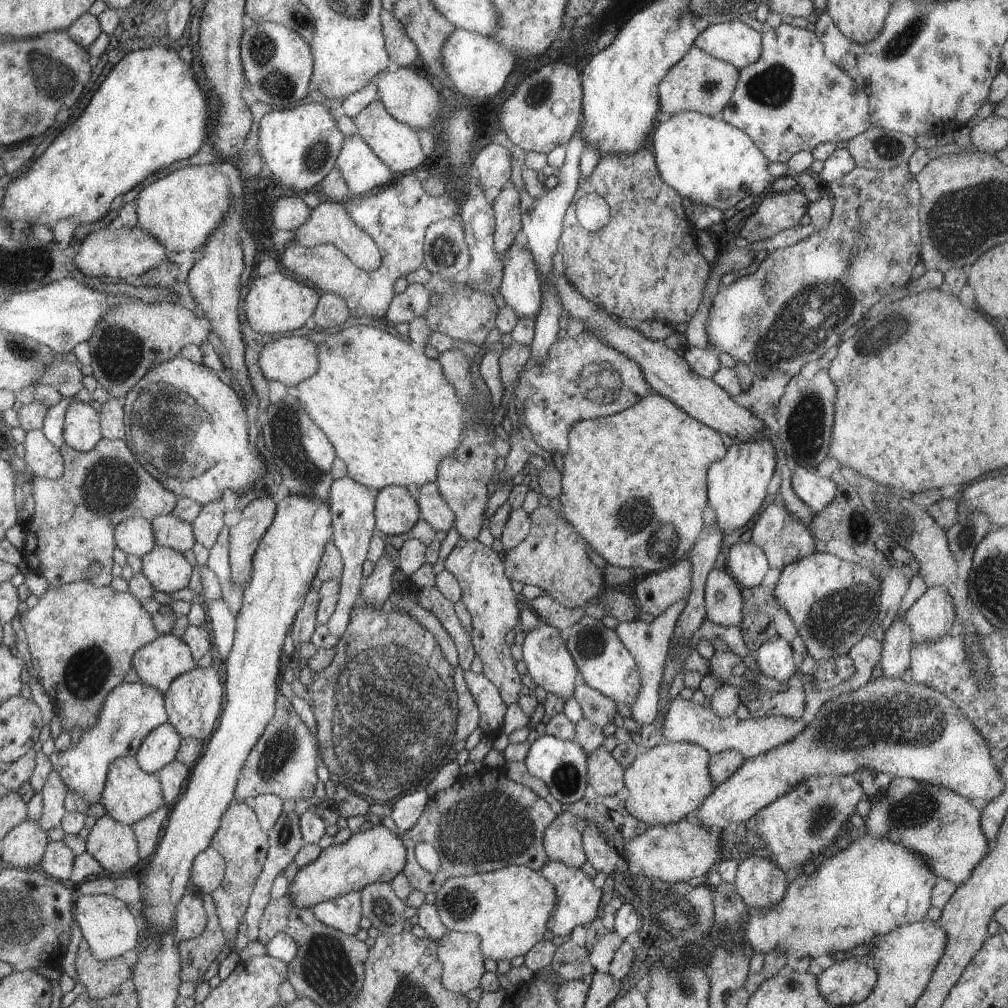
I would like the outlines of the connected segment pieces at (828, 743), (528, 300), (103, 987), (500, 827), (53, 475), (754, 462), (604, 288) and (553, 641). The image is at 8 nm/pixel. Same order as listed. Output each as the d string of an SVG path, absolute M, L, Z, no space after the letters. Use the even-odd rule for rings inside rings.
M883 675L870 680L854 692L842 693L827 701L818 716L808 724L808 728L796 736L796 740L772 748L764 752L764 755L745 760L733 776L716 787L702 802L698 808L698 822L710 832L720 835L741 822L748 821L780 796L792 792L802 780L807 780L810 776L852 775L860 770L885 773L893 779L912 778L922 784L948 788L972 802L980 799L986 803L992 802L1004 792L999 764L990 756L989 745L952 700L924 684L907 683L903 678L886 678Z
M512 244L504 258L506 264L499 293L519 319L535 319L536 322L542 310L542 290L533 257L524 246Z
M83 939L76 954L77 982L86 987L92 999L104 999L118 994L124 980L130 978L132 968L123 957L100 961L91 953L91 946Z
M505 767L483 770L472 778L456 780L450 788L430 797L418 822L403 834L407 851L403 874L413 890L426 894L438 892L448 878L493 872L510 864L540 871L549 862L543 846L544 832L556 818L548 802L528 786L510 780ZM421 843L432 844L440 854L437 872L426 872L414 860L416 844Z
M41 429L28 432L23 445L26 449L24 460L33 477L57 480L63 476L63 454L60 454L60 450L52 442L46 440Z
M770 438L739 441L728 448L723 460L715 461L707 472L708 503L716 515L716 524L721 532L728 534L746 526L768 495L768 485L776 472L776 448Z
M640 146L636 152L632 152L630 156L611 156L604 154L601 156L596 169L585 178L581 178L578 189L576 190L571 207L568 208L567 215L564 216L563 234L560 236L559 252L560 256L564 257L564 277L580 292L587 300L603 307L609 314L617 317L620 320L628 320L632 322L662 322L666 325L676 326L679 323L688 323L694 318L696 310L700 308L700 302L704 300L704 290L710 278L711 268L708 260L701 256L696 246L695 238L696 230L693 229L689 221L685 218L685 213L682 206L682 197L677 194L666 182L662 180L657 170L653 151L650 146ZM587 193L598 194L606 200L610 208L610 220L604 228L600 228L600 232L588 232L577 223L576 217L576 202Z
M540 620L536 628L526 632L524 642L522 643L523 661L528 667L528 674L534 679L534 682L546 693L556 694L556 696L569 699L574 695L576 686L576 676L578 668L567 650L566 644L561 638L560 630L553 628Z

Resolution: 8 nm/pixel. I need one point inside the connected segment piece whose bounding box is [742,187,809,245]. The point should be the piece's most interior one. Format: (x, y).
(779, 211)

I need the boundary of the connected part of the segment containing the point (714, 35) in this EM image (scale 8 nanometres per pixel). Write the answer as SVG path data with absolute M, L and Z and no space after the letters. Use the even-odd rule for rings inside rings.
M740 19L708 26L694 42L699 50L704 50L724 62L744 69L760 58L762 52L761 33L750 28Z

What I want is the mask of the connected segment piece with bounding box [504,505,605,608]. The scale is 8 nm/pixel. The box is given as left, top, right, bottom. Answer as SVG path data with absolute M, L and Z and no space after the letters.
M539 505L530 515L530 534L516 548L506 552L505 574L510 581L540 588L556 602L575 608L595 602L603 592L603 572L588 556L589 546L584 538L575 533L574 528L552 511L549 506Z

